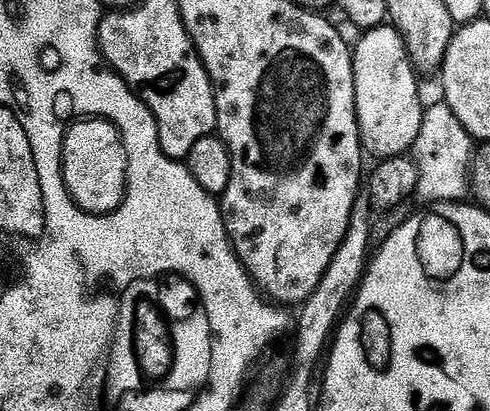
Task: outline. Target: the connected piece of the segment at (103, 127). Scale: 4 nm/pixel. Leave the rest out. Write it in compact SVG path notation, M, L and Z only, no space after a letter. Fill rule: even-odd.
M73 113L71 117L71 137L67 143L67 155L63 163L63 177L69 185L69 191L73 195L73 205L81 207L84 205L91 209L91 213L107 214L111 207L92 207L91 193L87 197L87 175L89 175L89 163L95 161L95 173L101 175L101 195L103 199L109 199L109 189L115 185L117 195L112 201L119 201L119 206L126 203L127 185L130 183L130 172L133 169L130 166L129 151L127 151L127 141L125 133L121 133L121 125L101 113ZM91 147L95 147L95 155L91 157ZM99 151L111 151L111 155L99 155Z

